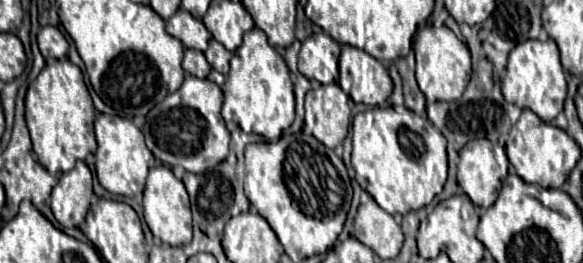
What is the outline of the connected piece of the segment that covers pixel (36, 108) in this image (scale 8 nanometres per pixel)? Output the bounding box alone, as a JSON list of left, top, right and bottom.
[26,59,96,175]

